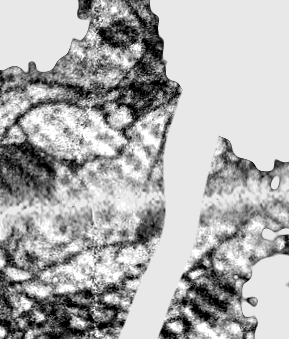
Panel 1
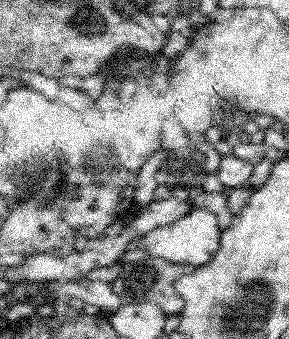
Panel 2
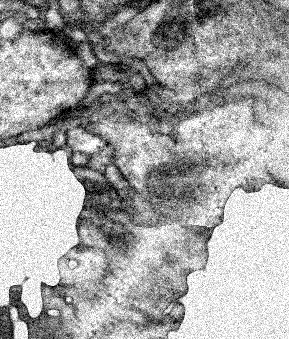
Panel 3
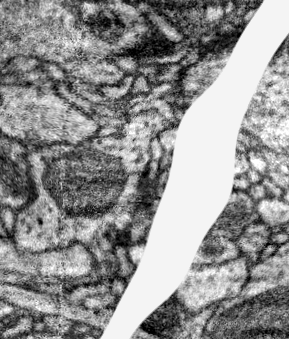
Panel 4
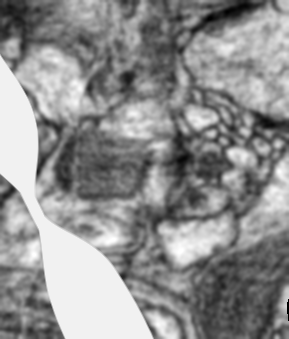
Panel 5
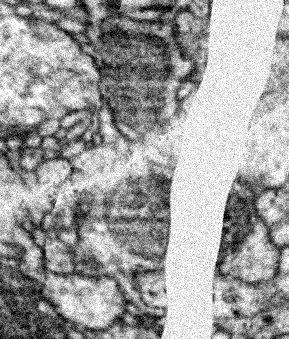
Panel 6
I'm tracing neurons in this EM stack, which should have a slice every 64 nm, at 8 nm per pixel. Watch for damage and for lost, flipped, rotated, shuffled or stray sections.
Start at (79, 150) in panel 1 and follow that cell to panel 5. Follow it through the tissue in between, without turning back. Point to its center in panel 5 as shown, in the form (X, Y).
(58, 91)

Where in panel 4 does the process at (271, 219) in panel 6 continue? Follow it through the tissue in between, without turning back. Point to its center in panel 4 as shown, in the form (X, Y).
(3, 171)

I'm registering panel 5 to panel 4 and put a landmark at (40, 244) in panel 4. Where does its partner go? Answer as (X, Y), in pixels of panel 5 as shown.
(26, 231)

